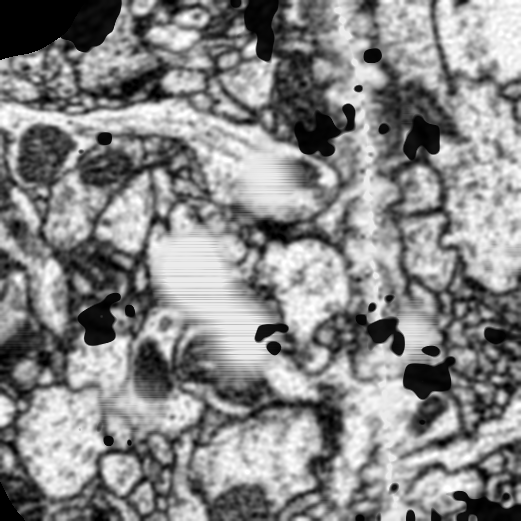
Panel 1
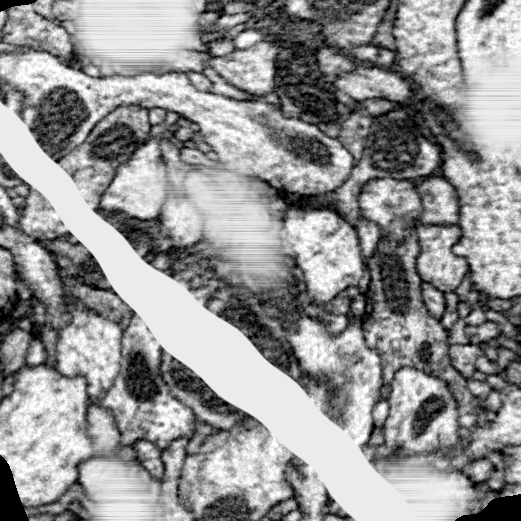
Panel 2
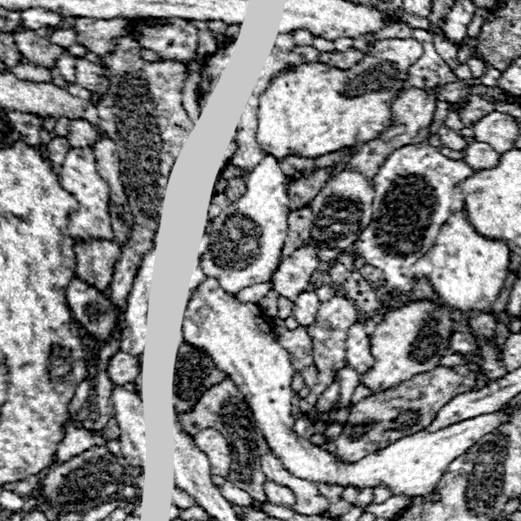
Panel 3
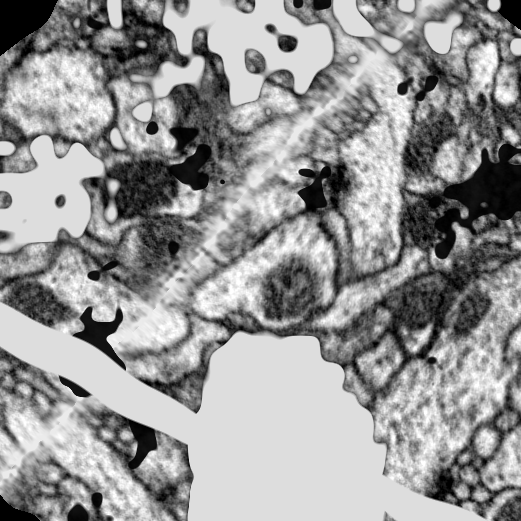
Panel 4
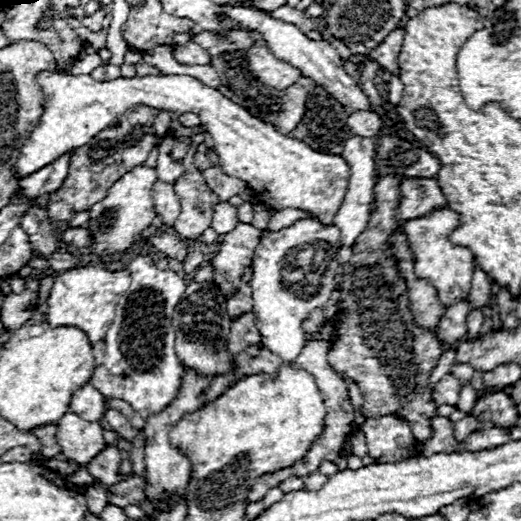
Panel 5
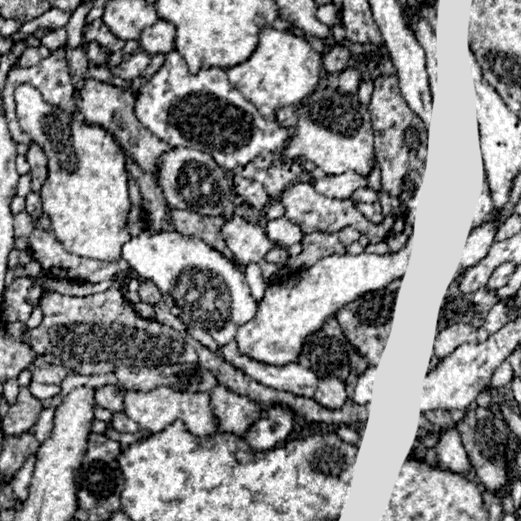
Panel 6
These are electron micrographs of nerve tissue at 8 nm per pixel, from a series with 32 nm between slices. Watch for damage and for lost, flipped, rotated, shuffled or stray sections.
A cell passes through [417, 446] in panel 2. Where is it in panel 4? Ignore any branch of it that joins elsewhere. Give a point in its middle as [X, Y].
[156, 459]

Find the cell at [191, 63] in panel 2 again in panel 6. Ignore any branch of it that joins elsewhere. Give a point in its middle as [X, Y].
[499, 277]

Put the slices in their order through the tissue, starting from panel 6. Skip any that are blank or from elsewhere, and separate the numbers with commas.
6, 3, 5, 4, 1, 2

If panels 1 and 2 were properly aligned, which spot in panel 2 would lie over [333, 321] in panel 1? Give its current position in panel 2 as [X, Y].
[347, 291]

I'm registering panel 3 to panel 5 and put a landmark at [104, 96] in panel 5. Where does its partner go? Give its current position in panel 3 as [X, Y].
[381, 473]

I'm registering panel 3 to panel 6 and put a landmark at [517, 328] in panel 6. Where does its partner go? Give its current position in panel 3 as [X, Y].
[230, 517]

